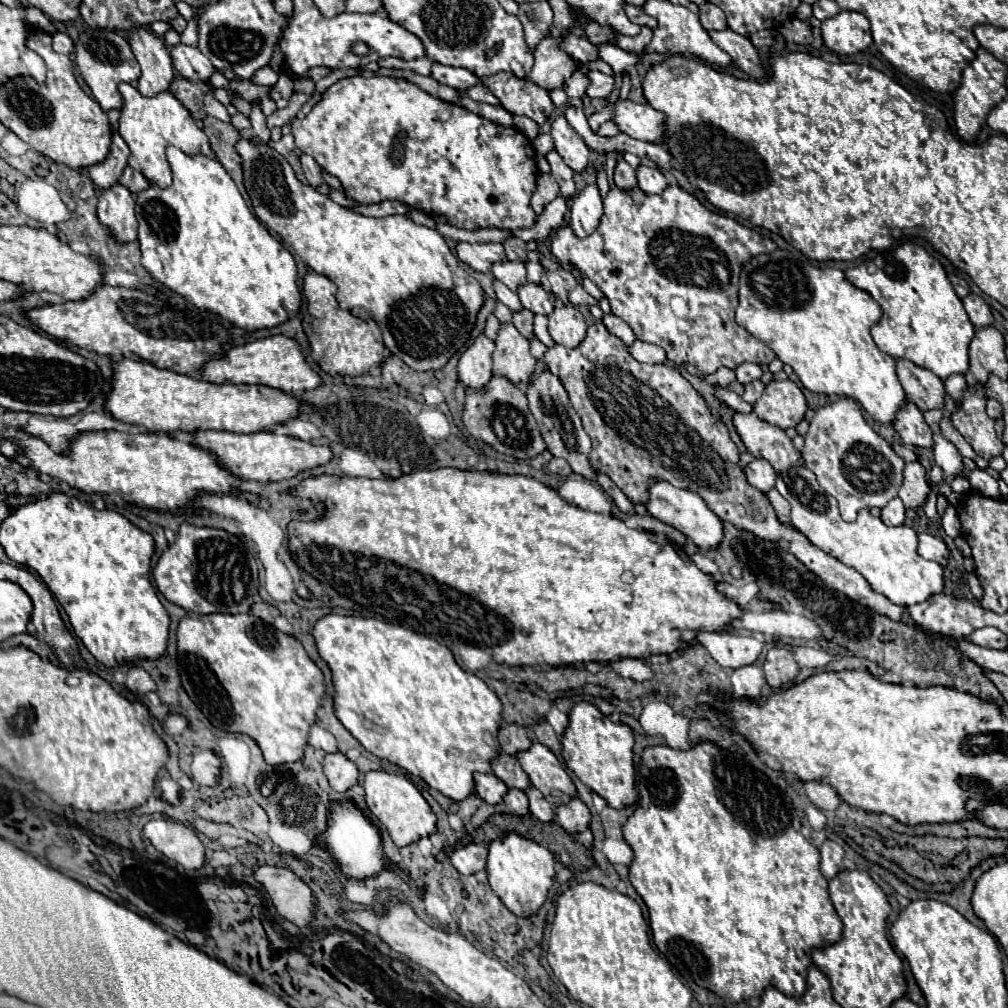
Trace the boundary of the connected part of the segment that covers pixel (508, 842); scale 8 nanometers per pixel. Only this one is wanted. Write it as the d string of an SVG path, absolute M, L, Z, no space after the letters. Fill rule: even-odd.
M512 831L504 833L502 837L490 843L486 871L492 891L500 897L508 911L512 911L518 917L528 917L536 913L540 905L546 901L548 889L554 881L554 857L546 847Z

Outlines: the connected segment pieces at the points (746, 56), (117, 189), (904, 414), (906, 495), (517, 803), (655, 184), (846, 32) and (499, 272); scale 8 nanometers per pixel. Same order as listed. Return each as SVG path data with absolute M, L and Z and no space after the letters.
M712 29L712 31L708 31L708 35L722 51L726 51L732 57L732 63L738 69L742 69L744 73L748 73L750 77L756 77L756 79L766 75L766 71L764 71L764 67L762 67L762 63L758 59L758 51L750 43L748 37L738 35L734 31L730 31L730 29L722 29L722 31Z
M116 183L98 195L98 219L118 235L118 241L136 239L138 221L134 217L134 199L124 185Z
M906 401L906 405L898 409L892 427L902 437L904 445L932 447L932 431L924 421L922 411L912 401Z
M920 461L906 463L904 481L898 491L898 497L904 501L904 505L908 509L912 509L912 507L922 505L926 501L928 493L930 493L930 487L926 483L926 469L922 467L922 463Z
M508 789L508 793L504 795L504 805L506 805L508 813L514 813L514 815L526 815L528 813L526 795L520 789Z
M646 165L636 167L636 181L638 181L638 187L648 195L662 193L668 185L666 177L658 169L652 169L652 167L646 167Z
M840 11L822 21L824 45L840 55L854 55L872 45L870 21L856 11Z
M504 261L504 263L494 263L492 273L496 279L500 279L506 287L512 291L518 285L526 283L526 265L522 261Z

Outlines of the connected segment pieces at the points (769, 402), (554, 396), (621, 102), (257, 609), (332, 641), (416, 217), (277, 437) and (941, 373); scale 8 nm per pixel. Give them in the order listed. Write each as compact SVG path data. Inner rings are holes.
M790 379L768 383L762 397L754 403L756 415L780 429L796 427L804 419L806 409L804 393Z
M550 371L542 373L540 377L532 379L528 383L528 389L526 389L526 397L528 397L528 407L532 411L532 415L536 417L536 423L538 423L538 429L542 433L542 439L546 441L546 447L548 451L554 455L554 457L564 457L572 471L586 477L586 479L594 479L594 469L590 467L588 463L588 453L592 449L592 443L590 443L590 437L586 435L586 431L582 429L582 423L580 423L580 417L578 413L572 409L570 401L568 401L568 395L562 387L562 383L558 381L558 377L552 377Z
M616 99L612 121L618 125L622 133L634 139L662 143L664 117L650 105L638 105L630 99Z
M264 601L254 603L254 605L252 605L252 613L254 613L256 617L260 617L262 621L266 621L266 623L274 623L274 619L280 615L280 611L278 611L276 607L272 607L272 605L264 603Z
M334 613L322 617L316 623L314 639L320 657L332 671L334 713L366 751L378 759L396 763L410 775L422 777L432 789L438 789L442 795L454 801L462 801L474 791L474 771L490 773L488 757L492 759L500 753L496 733L502 705L480 677L466 673L456 665L448 647L440 645L432 637L420 635L396 623L380 621L374 617L366 619L360 615Z
M410 208L405 214L407 217L410 217L415 223L425 225L431 229L435 229L435 219L422 211L418 211L417 209Z
M196 431L194 443L218 455L220 463L226 469L230 469L230 473L234 473L236 477L244 481L260 481L260 483L292 479L302 471L310 471L314 467L326 465L334 457L332 449L326 445L312 445L280 433L250 433L250 435L240 433L238 435L230 431Z
M906 241L892 251L878 255L874 263L878 267L874 273L868 271L866 263L860 263L846 271L846 279L858 289L868 291L882 307L882 319L870 329L878 349L894 359L906 357L912 363L926 367L942 381L952 373L966 373L968 345L974 337L974 327L940 261L922 245Z

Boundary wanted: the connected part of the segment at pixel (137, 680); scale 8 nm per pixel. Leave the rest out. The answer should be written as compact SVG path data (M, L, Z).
M130 667L126 673L126 687L134 693L134 695L144 695L148 691L156 691L156 683L154 679L142 669L142 667Z

